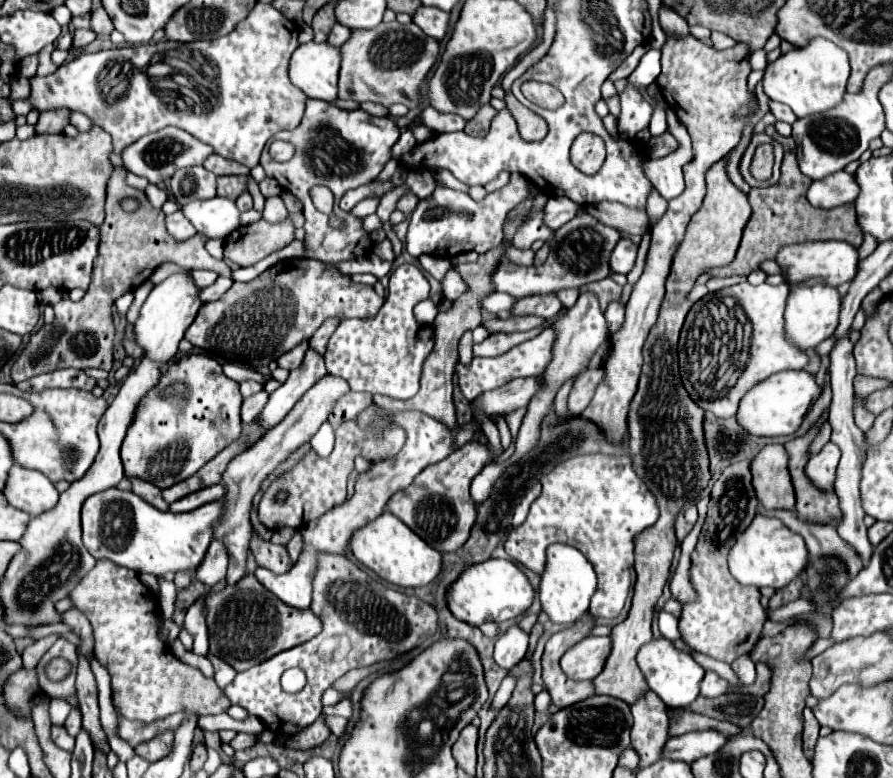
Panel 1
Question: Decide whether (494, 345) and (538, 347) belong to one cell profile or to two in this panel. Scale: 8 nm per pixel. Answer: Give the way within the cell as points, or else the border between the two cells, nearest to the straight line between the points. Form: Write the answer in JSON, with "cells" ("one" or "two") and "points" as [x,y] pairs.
{"cells":"two","points":[[475,356],[497,357],[498,355],[503,355],[512,347],[537,337],[543,330]]}

